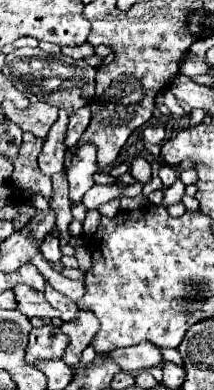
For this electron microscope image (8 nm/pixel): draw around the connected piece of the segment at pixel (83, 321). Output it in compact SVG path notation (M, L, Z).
M78 311L78 321L64 323L62 331L70 337L70 347L64 351L62 361L74 369L80 363L82 351L92 343L98 329L100 329L100 323L96 321L96 317L84 311Z

